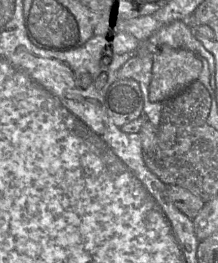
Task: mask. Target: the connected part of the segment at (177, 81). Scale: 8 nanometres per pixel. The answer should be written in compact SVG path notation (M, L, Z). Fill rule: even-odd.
M166 44L151 45L153 55L152 79L149 86L151 102L164 102L198 80L202 71L202 56Z

